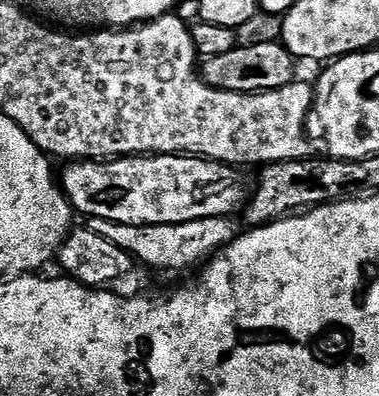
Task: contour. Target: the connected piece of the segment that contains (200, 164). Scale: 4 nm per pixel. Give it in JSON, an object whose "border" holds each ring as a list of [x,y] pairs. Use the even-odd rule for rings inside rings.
{"border":[[[123,155],[119,159],[104,161],[73,161],[68,164],[65,176],[60,176],[70,207],[78,216],[90,215],[105,223],[118,223],[121,227],[150,227],[151,225],[175,225],[196,219],[224,219],[232,216],[247,203],[245,183],[236,166],[217,163],[214,159],[202,159],[196,155]]]}

